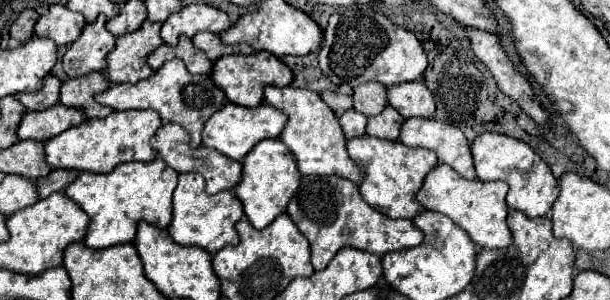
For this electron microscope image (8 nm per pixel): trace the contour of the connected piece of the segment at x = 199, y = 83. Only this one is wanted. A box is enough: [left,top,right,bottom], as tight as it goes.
[95,58,225,146]

